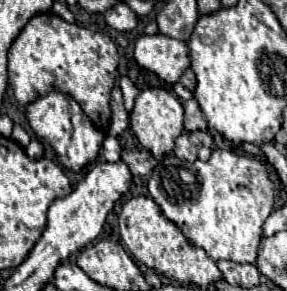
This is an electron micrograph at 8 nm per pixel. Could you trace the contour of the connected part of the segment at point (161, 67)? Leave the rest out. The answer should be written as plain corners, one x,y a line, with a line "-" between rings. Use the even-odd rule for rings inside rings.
161,33
141,35
135,43
135,61
157,73
167,83
177,83
183,71
191,65
189,47
181,39
171,39

